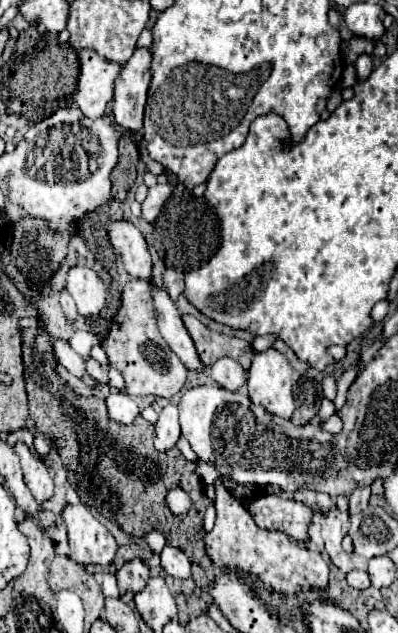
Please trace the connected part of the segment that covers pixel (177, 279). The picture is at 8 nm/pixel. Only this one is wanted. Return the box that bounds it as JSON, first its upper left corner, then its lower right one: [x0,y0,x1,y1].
[163,269,185,301]

